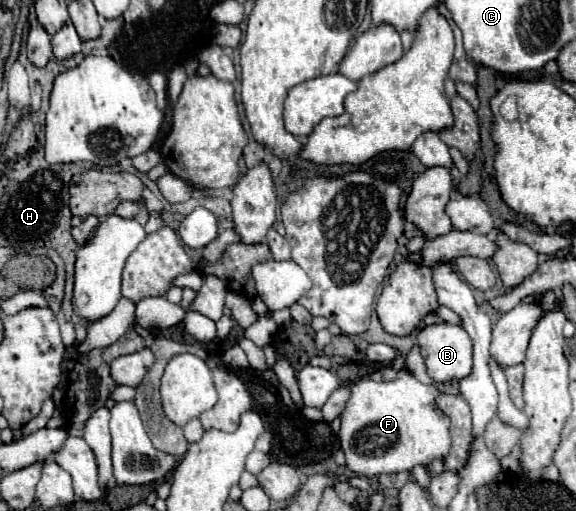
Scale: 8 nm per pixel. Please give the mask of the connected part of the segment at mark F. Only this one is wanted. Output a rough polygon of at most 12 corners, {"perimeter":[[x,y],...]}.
{"perimeter":[[354,382],[338,432],[372,478],[450,450],[434,386]]}

